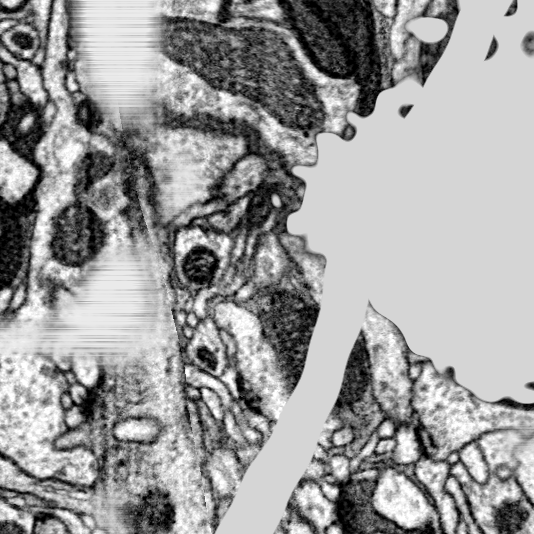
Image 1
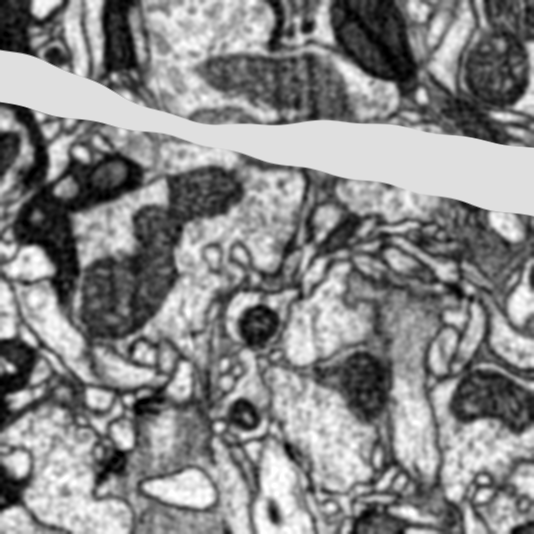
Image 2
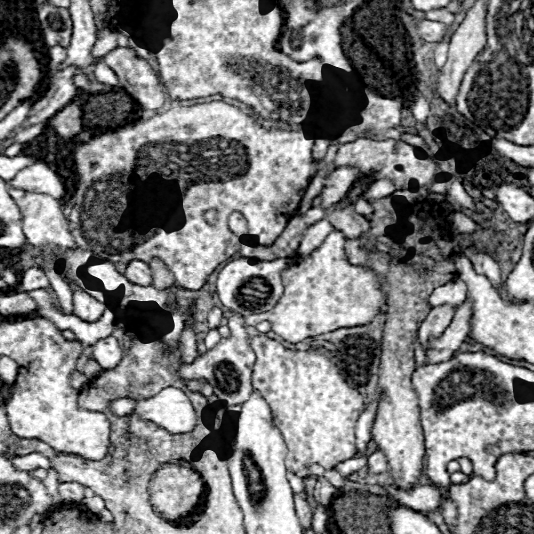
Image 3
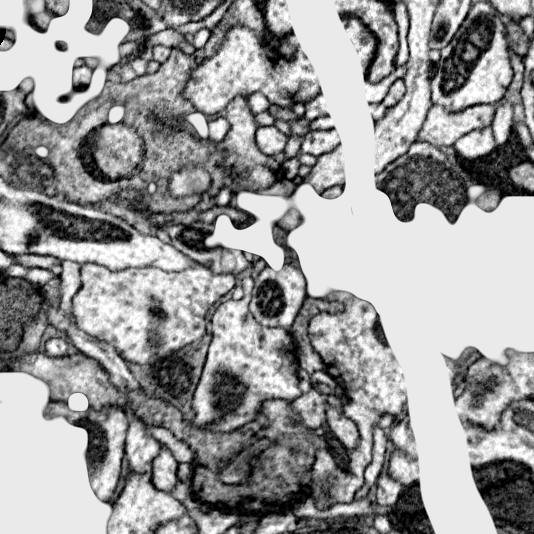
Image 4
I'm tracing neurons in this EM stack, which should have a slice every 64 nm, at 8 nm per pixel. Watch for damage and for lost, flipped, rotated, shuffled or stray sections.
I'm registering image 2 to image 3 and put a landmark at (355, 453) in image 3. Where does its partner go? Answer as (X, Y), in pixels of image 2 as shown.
(375, 479)

